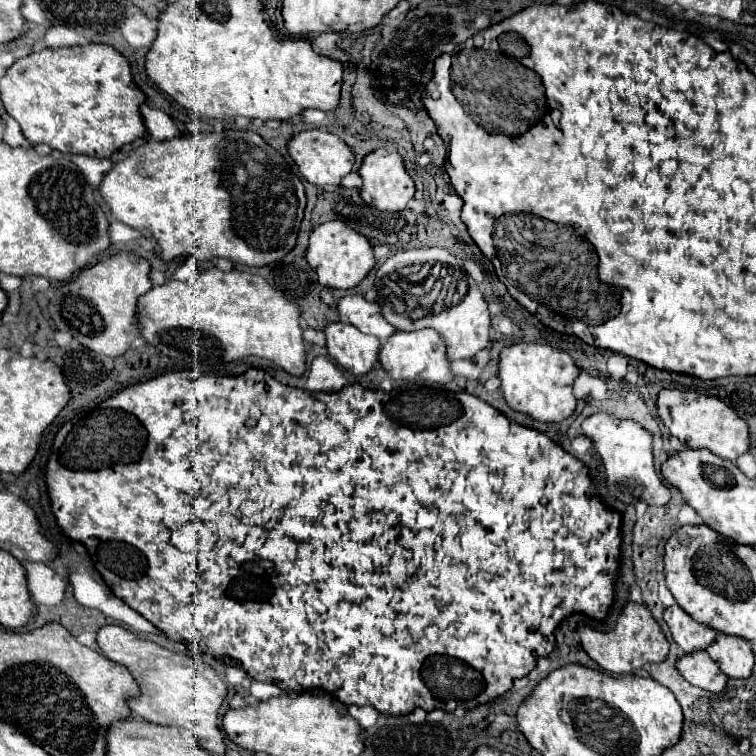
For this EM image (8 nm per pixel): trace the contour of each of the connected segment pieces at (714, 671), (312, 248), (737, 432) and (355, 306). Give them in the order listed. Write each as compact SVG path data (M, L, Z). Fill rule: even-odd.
M694 652L678 658L678 672L692 684L706 692L720 694L726 688L728 676L716 666L716 662L708 656L708 652Z
M340 220L324 222L312 230L306 258L310 266L314 266L318 274L318 282L324 282L324 286L330 286L330 288L344 288L344 290L358 286L366 278L366 274L376 266L376 258L368 238L352 230Z
M662 390L658 396L658 416L670 434L688 448L708 448L712 454L730 462L750 450L748 424L720 398L704 396L692 390Z
M360 294L342 298L342 302L338 302L338 312L344 320L348 320L360 332L368 336L376 336L382 342L386 342L396 332L396 328L384 320L380 306L374 302L368 302Z

